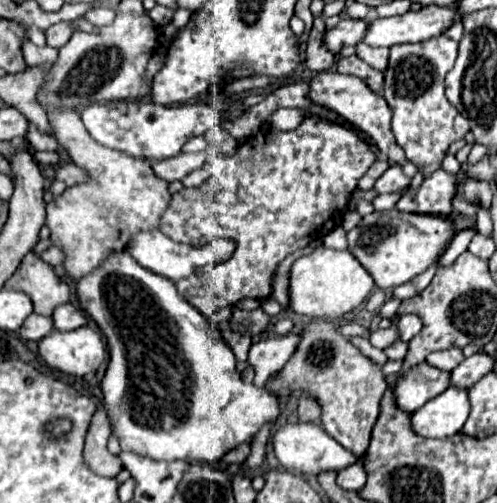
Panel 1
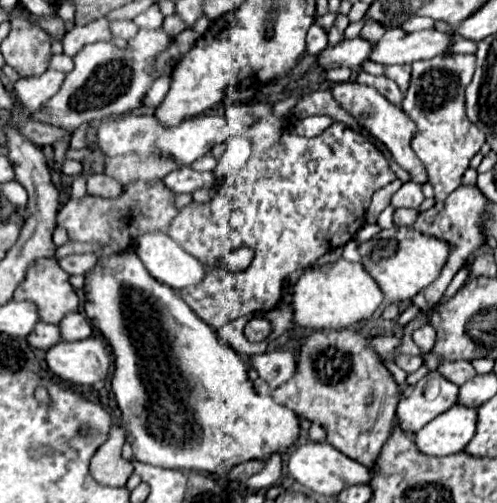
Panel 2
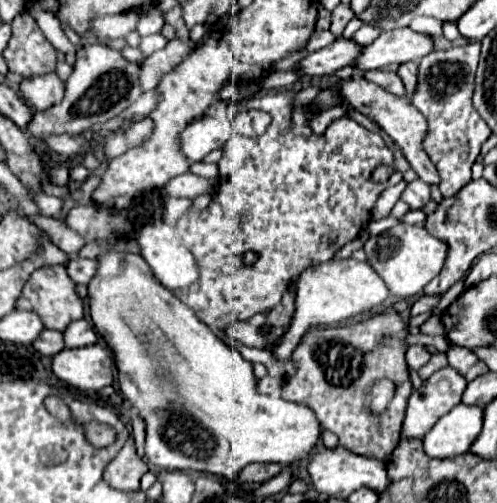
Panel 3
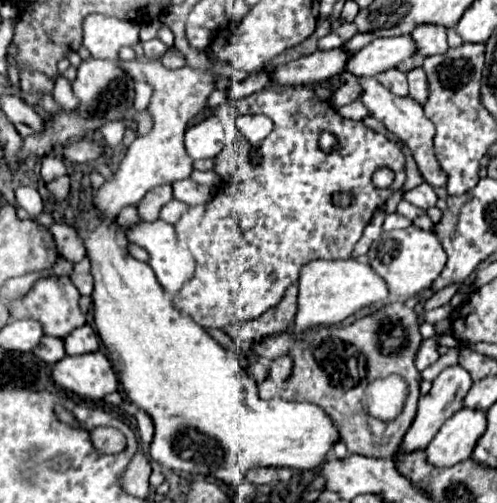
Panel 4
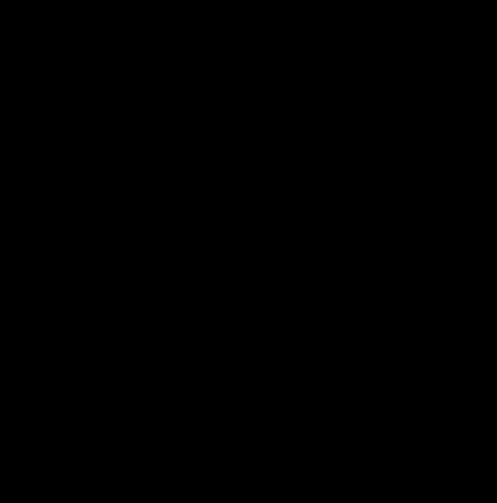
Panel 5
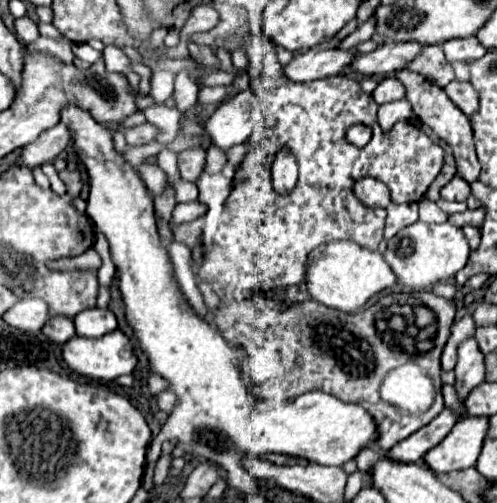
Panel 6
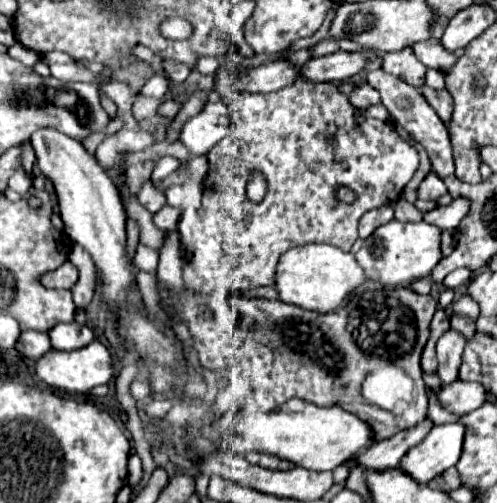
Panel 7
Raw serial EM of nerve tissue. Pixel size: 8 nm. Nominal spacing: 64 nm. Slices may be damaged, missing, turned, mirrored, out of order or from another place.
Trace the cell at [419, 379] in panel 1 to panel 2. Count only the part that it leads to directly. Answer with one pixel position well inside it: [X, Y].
[433, 396]

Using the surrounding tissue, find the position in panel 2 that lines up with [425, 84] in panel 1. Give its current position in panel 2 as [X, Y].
[441, 100]

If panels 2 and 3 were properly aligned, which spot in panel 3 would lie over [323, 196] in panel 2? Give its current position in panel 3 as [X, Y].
[328, 195]

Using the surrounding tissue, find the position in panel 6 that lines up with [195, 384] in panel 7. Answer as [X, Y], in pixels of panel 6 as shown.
[216, 375]

